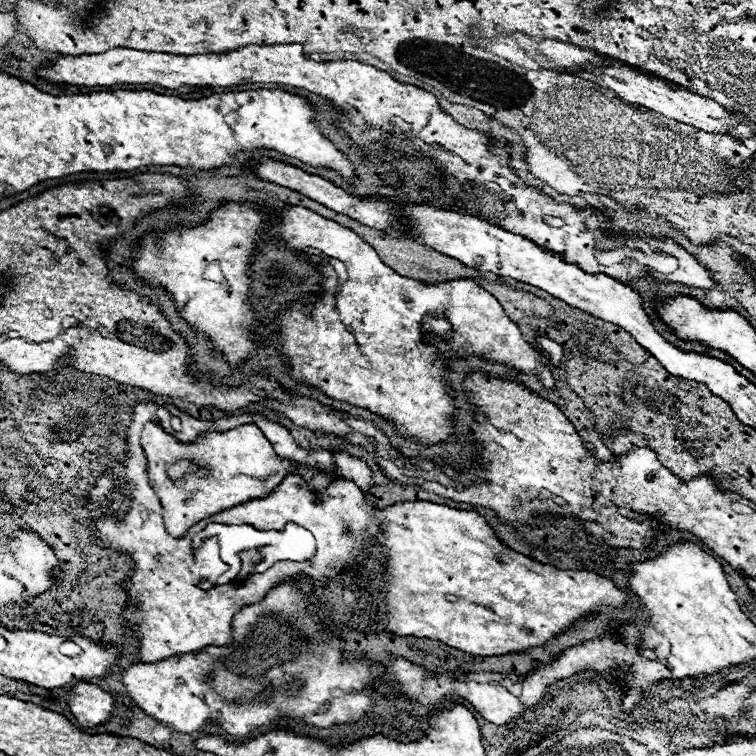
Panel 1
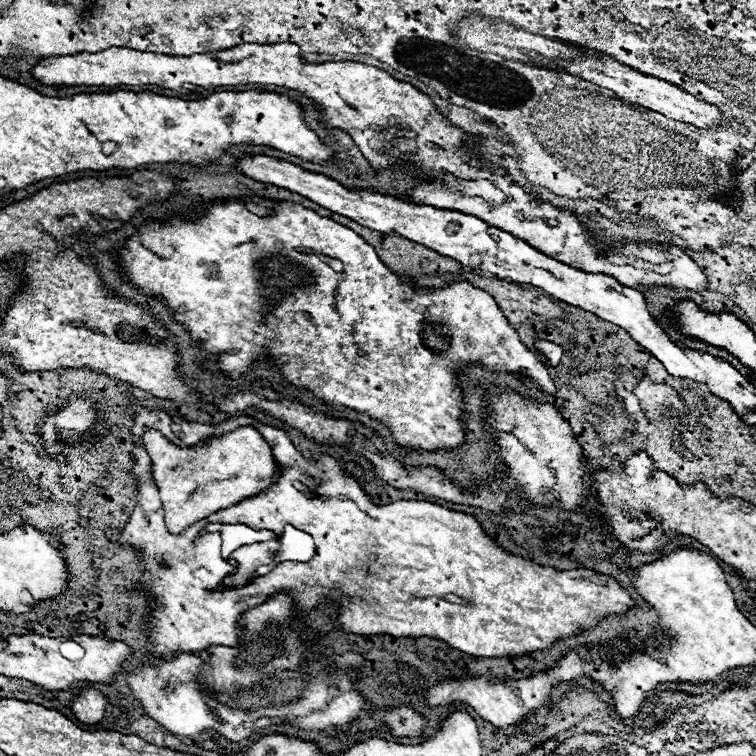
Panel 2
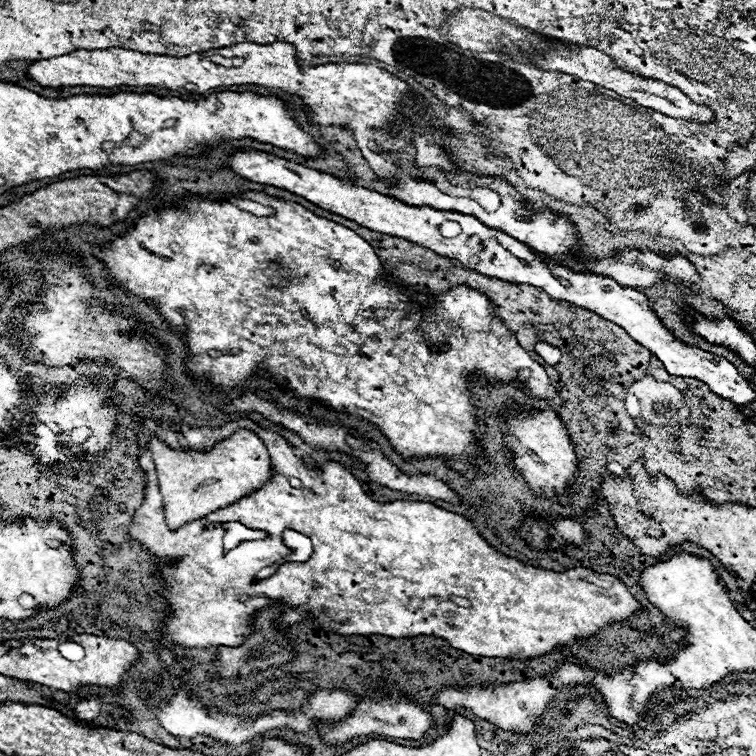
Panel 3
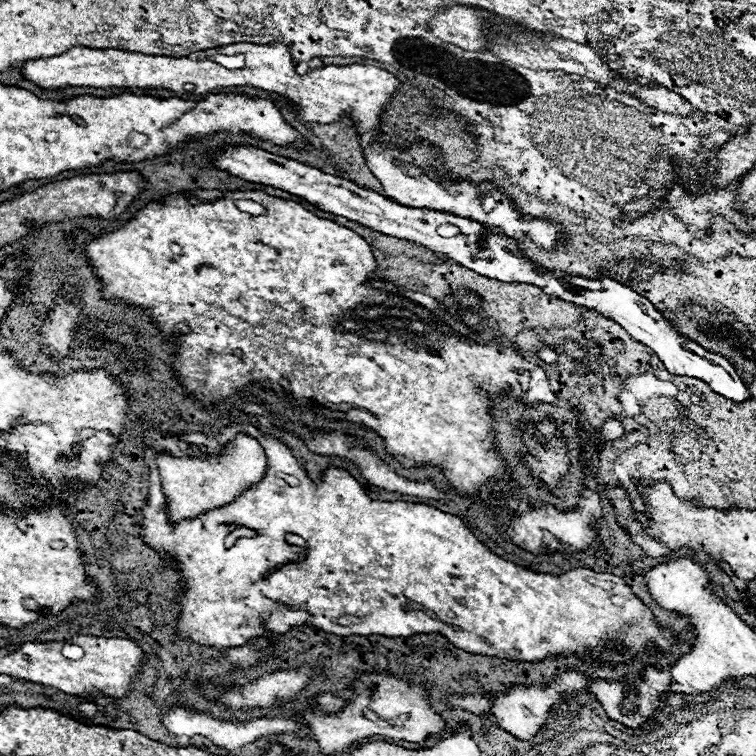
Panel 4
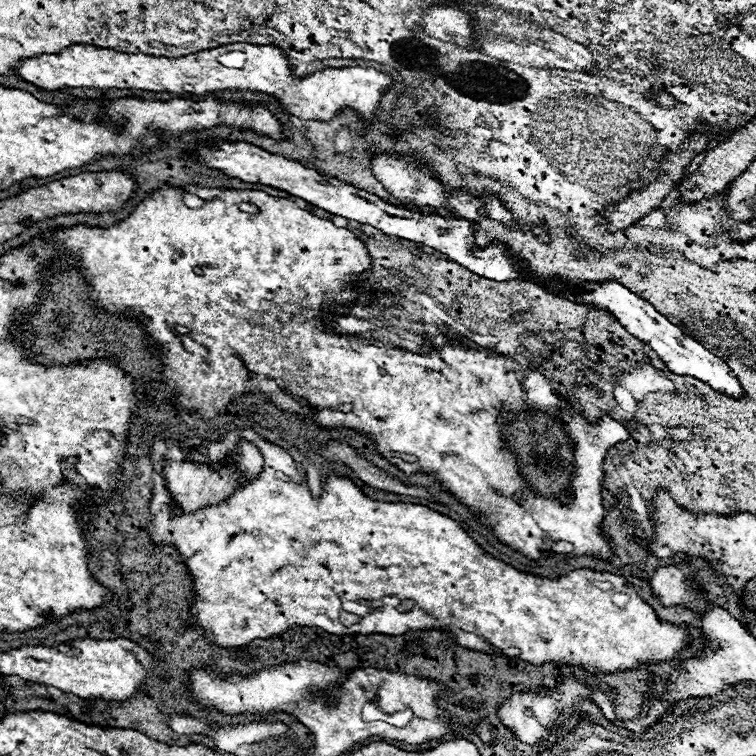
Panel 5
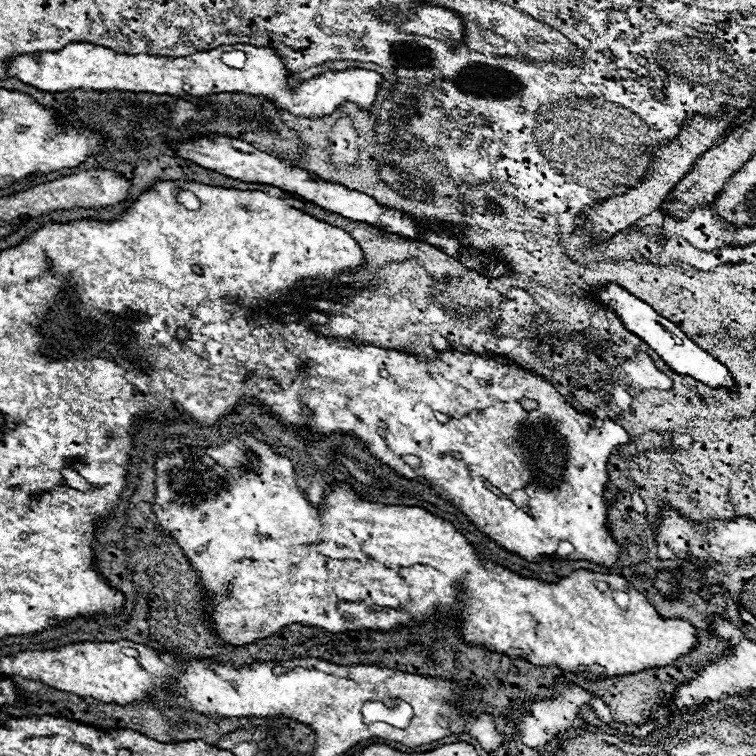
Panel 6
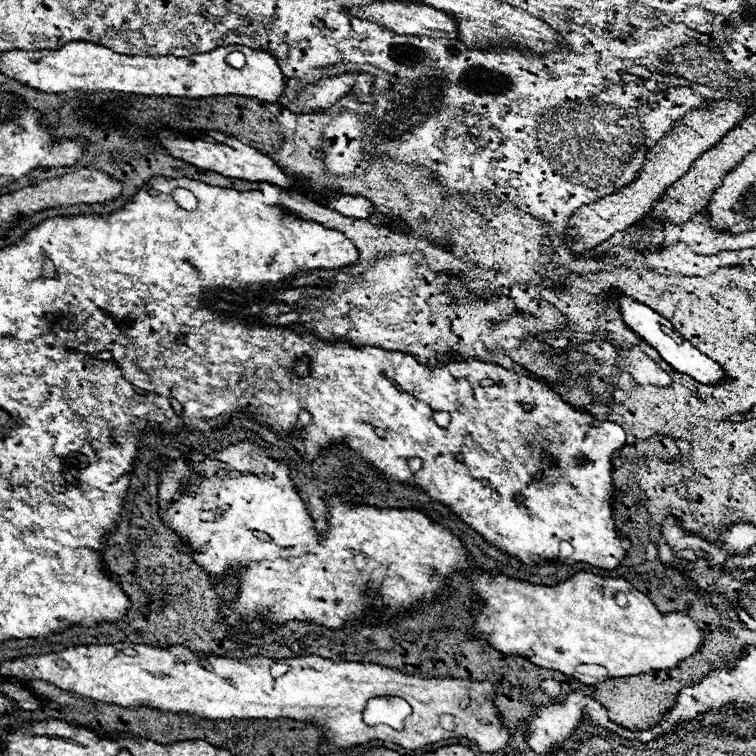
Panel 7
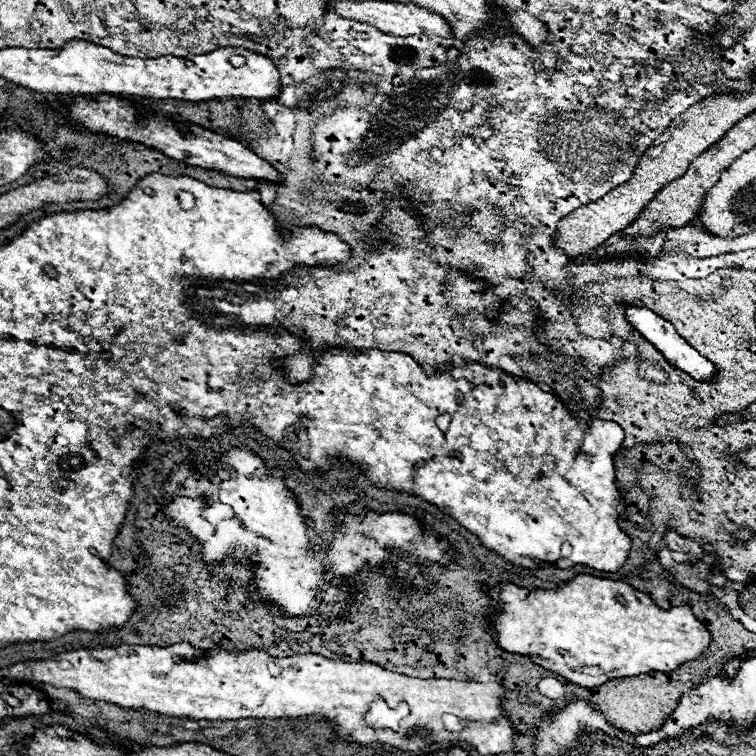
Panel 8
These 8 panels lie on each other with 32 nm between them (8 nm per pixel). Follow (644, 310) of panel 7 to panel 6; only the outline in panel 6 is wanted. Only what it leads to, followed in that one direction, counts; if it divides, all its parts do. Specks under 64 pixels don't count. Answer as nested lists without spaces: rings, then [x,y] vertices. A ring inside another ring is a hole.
[[[608,284],[604,288],[598,288],[594,294],[590,294],[596,302],[608,306],[610,310],[616,312],[616,316],[622,320],[622,324],[626,326],[628,332],[632,332],[634,336],[638,336],[642,342],[646,342],[666,364],[672,372],[676,374],[688,374],[712,388],[734,388],[734,378],[728,372],[728,368],[724,364],[720,364],[720,360],[716,360],[712,354],[704,352],[698,344],[694,344],[678,326],[674,326],[670,320],[666,320],[664,316],[660,316],[650,304],[642,302],[640,298],[632,296],[630,292],[626,292],[622,286],[618,284]]]

